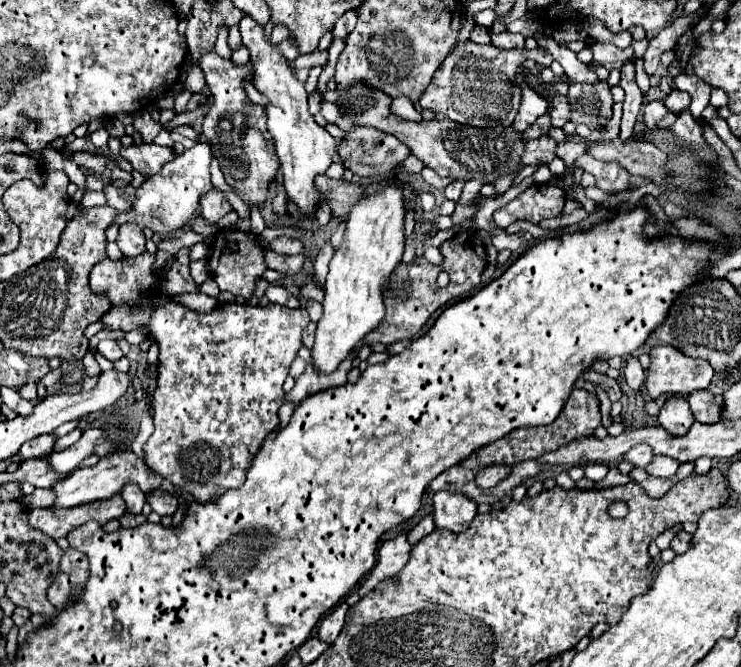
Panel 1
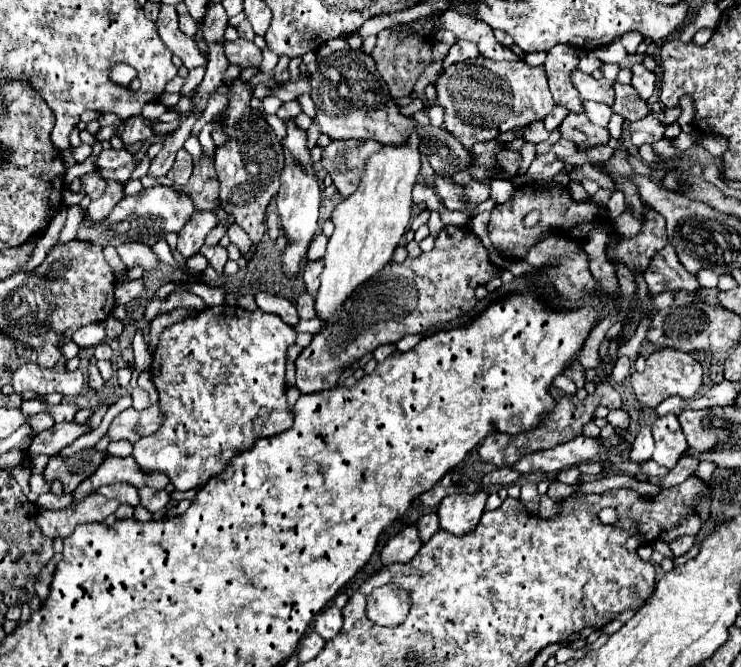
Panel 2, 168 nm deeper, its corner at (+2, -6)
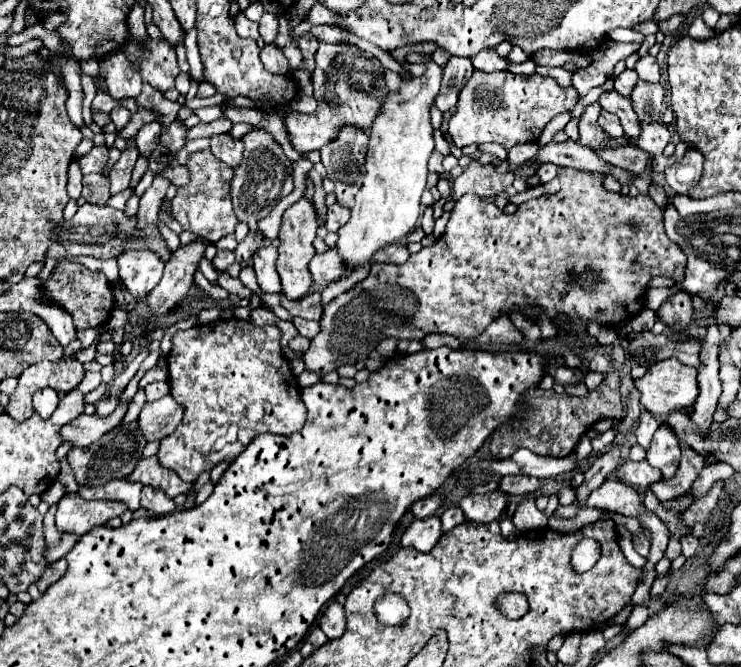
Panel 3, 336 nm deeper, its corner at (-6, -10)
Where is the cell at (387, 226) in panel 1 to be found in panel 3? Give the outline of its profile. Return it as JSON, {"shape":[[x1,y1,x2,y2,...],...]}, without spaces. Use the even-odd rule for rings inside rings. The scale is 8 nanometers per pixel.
{"shape":[[430,61,422,77,402,77,398,93,388,93,386,103,380,109,372,129,366,153,366,175,360,191,356,193,356,205,350,209,350,219,338,229,336,249,350,271,372,263,376,251,386,245,404,241,416,227,420,217,420,195,426,187,428,159,434,151,434,137,430,125,430,105,440,89,442,69]]}

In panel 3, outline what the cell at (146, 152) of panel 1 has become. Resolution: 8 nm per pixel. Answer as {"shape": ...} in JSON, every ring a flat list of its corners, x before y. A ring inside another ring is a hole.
{"shape":[[106,145,94,147,88,155,80,157,78,163,80,163,84,175,90,175,90,173,104,173,104,167,106,167,106,163,108,163,108,147,106,147]]}

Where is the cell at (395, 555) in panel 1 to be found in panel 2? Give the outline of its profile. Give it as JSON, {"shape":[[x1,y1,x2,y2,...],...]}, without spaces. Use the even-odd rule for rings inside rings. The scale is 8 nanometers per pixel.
{"shape":[[416,523,406,525,398,535,394,535,386,547,382,549,382,565,390,565,390,563,408,563,416,553,418,547,422,547,420,535,418,535,418,527]]}

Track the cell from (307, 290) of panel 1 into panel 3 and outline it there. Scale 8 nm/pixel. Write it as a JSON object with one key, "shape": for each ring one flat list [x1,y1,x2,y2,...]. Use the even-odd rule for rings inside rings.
{"shape":[[328,249,326,253,316,253,310,261,310,273,318,287,324,287,346,273,346,265,336,249]]}

